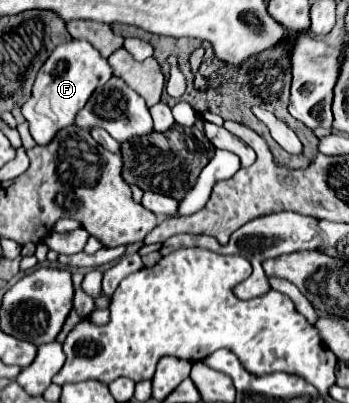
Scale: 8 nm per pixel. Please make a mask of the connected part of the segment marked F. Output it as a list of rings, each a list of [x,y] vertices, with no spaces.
[[[73,39],[69,43],[59,45],[39,69],[33,85],[33,93],[21,107],[35,143],[47,145],[57,131],[73,125],[77,111],[85,105],[91,93],[99,85],[105,85],[112,76],[113,70],[107,59],[101,57],[91,43],[83,39]]]

